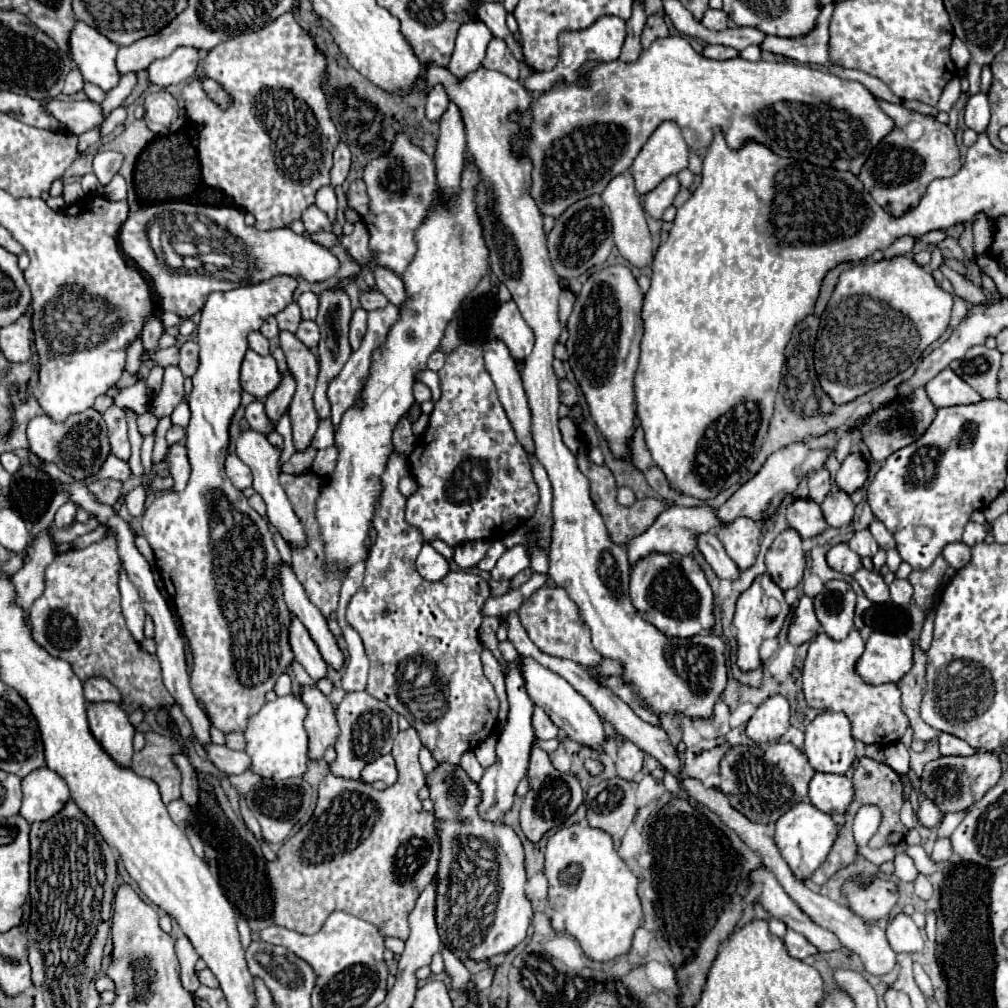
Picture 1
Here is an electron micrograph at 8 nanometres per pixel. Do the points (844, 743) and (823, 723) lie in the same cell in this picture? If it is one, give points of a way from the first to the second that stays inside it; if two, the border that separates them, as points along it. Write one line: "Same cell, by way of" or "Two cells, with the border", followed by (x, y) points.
Same cell, by way of (844, 742)

